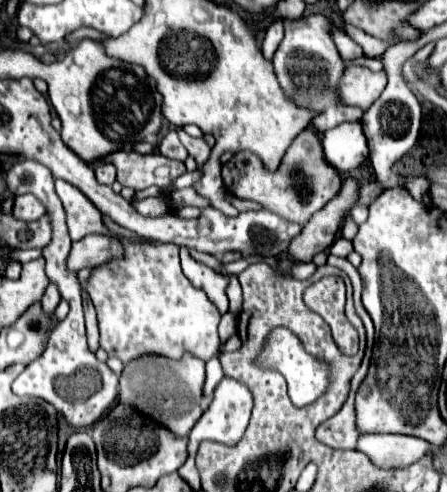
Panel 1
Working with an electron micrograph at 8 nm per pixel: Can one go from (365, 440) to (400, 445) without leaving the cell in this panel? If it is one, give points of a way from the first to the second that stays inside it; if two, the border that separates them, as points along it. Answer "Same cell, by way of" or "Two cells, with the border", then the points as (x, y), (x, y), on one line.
Same cell, by way of (383, 448)

